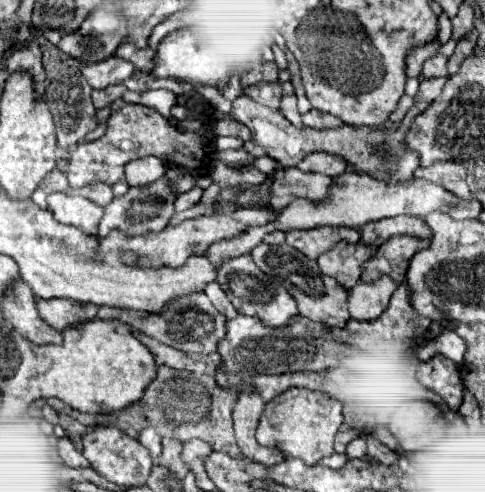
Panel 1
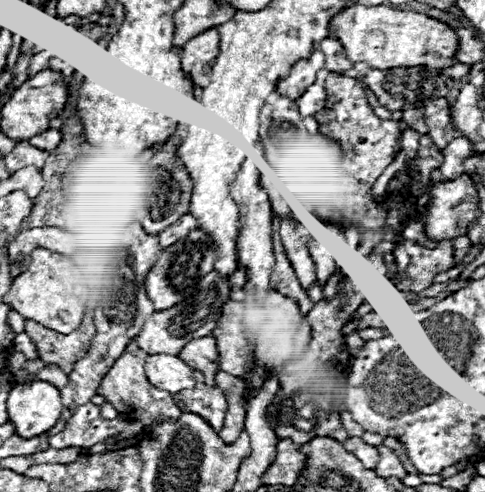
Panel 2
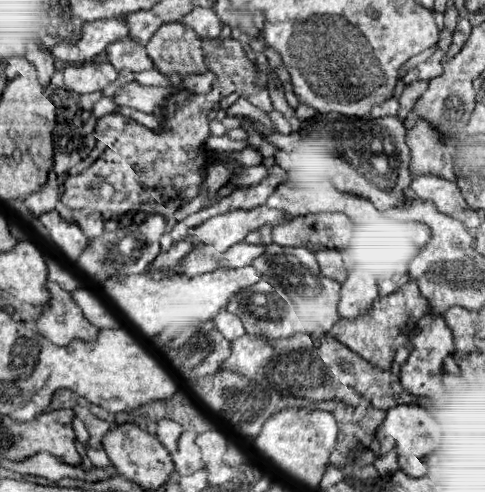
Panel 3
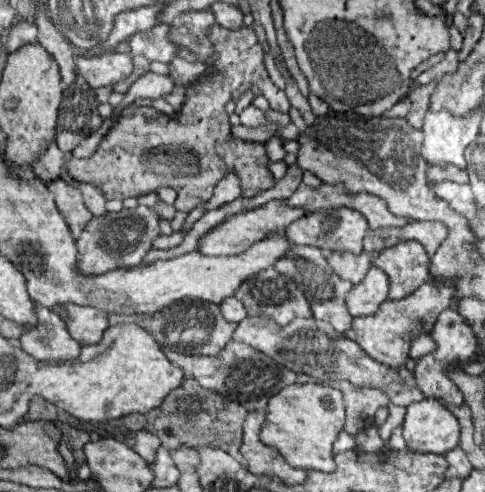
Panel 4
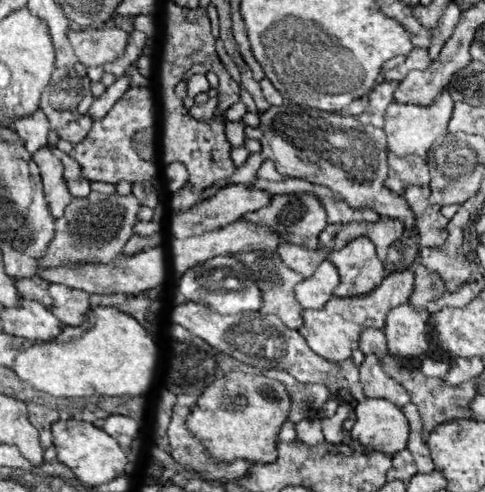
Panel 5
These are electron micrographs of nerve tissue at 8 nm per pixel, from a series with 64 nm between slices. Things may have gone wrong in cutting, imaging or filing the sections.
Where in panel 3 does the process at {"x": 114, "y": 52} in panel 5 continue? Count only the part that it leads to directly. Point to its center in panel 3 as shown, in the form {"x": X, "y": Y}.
{"x": 91, "y": 78}

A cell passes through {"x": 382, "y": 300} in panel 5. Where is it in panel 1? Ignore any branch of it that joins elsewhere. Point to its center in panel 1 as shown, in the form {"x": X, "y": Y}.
{"x": 389, "y": 338}

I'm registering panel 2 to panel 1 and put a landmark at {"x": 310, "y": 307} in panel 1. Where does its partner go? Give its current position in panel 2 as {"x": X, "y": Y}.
{"x": 160, "y": 318}

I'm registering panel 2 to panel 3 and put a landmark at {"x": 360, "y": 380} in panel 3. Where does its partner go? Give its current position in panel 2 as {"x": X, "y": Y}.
{"x": 88, "y": 367}

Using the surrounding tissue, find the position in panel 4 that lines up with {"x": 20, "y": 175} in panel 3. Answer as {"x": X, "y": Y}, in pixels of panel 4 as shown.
{"x": 26, "y": 150}

